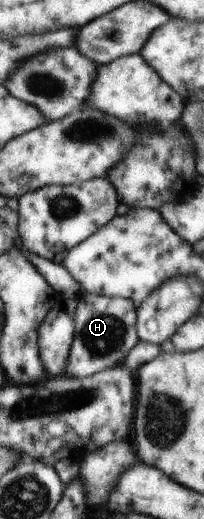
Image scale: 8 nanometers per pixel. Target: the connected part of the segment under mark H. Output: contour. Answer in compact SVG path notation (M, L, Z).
M80 290L74 299L73 317L76 334L66 362L67 377L85 378L97 374L99 370L119 365L137 342L135 308L129 299Z

